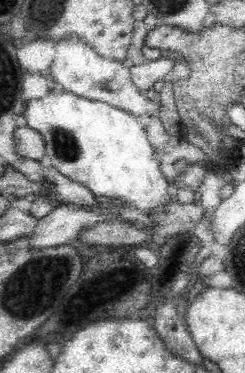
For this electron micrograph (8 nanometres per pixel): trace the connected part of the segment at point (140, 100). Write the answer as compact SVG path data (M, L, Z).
M66 36L58 40L58 47L51 65L54 82L62 86L62 90L72 92L80 98L108 103L112 107L124 110L134 117L159 117L161 114L160 95L152 100L146 97L146 91L138 89L132 81L131 71L122 63L100 57L96 50L88 47L79 36Z

